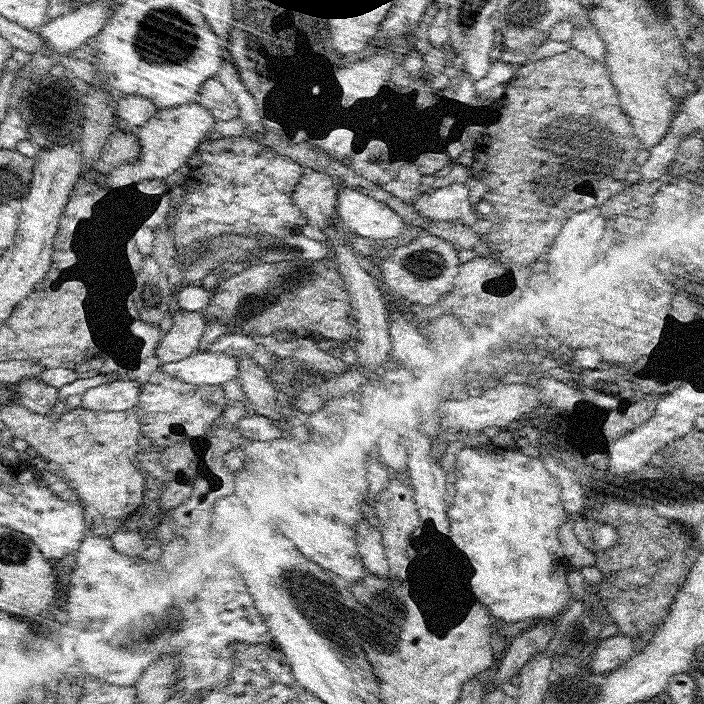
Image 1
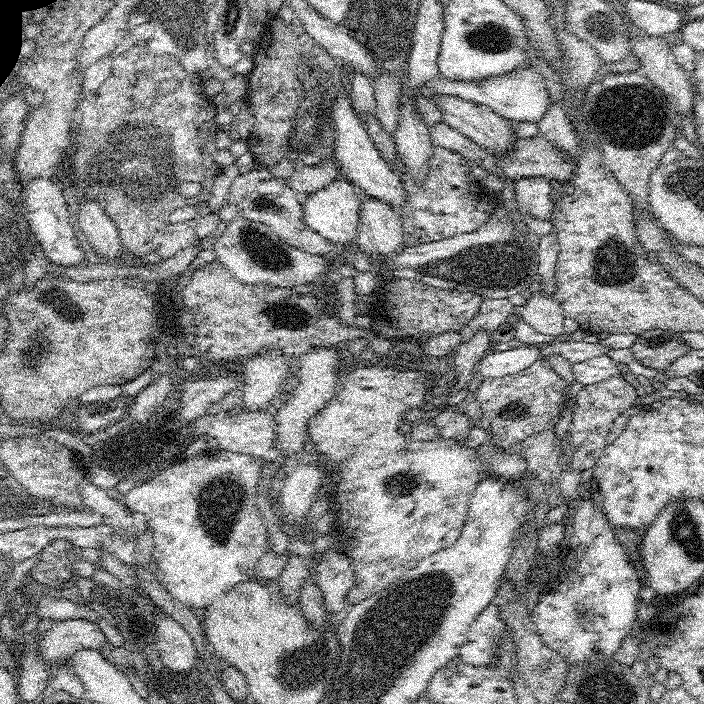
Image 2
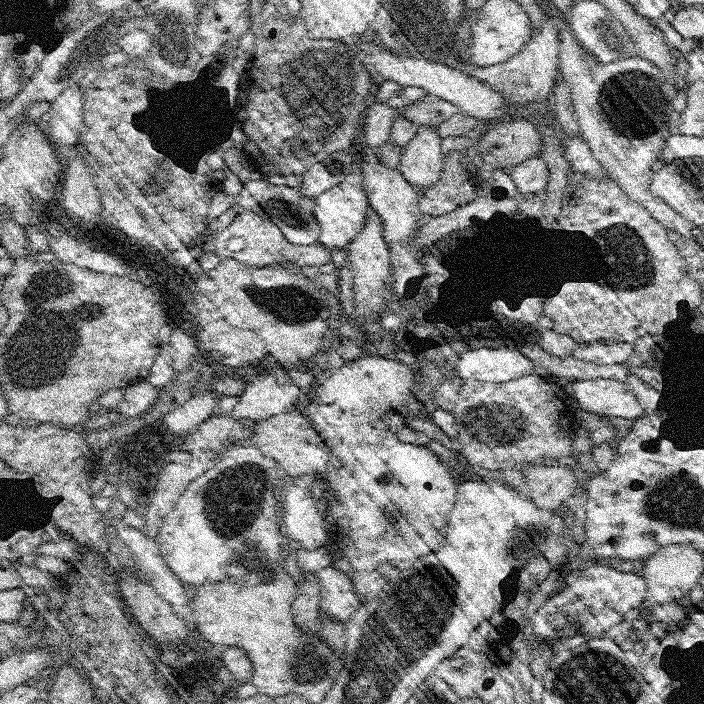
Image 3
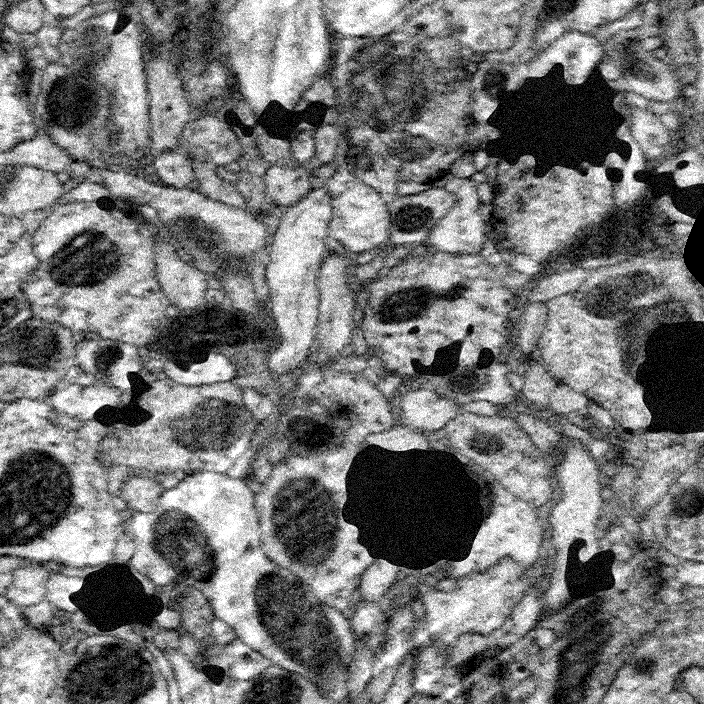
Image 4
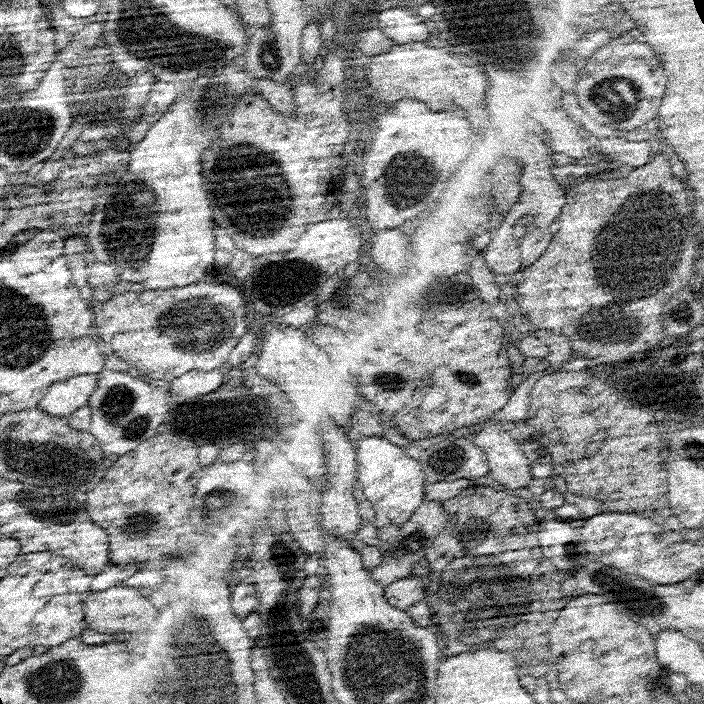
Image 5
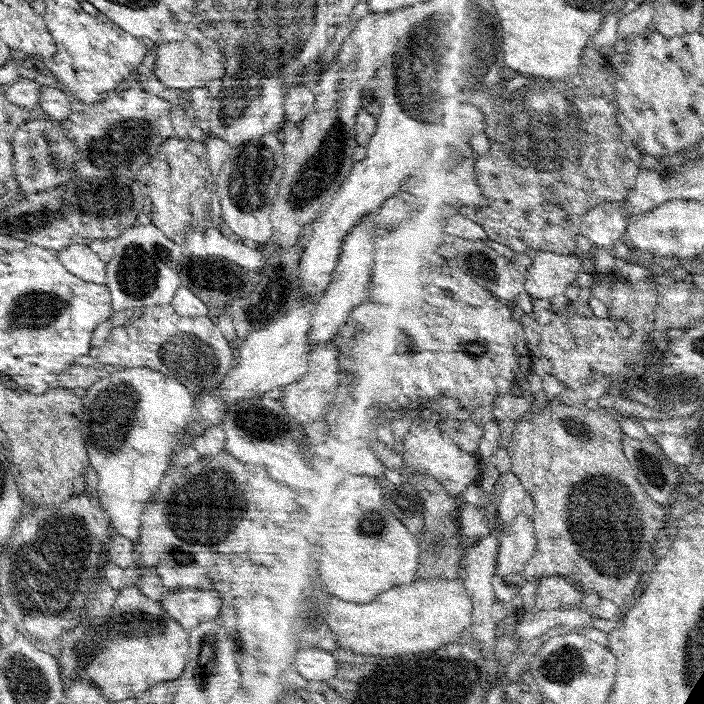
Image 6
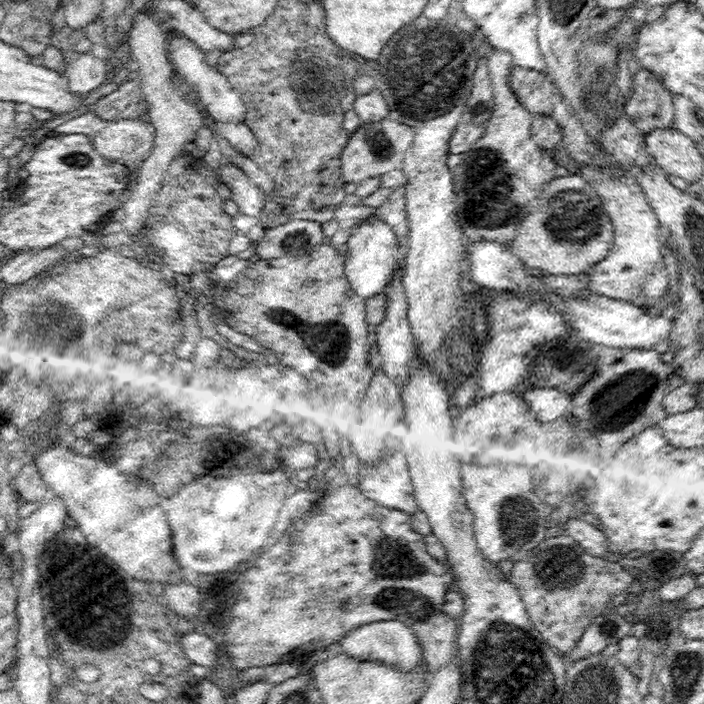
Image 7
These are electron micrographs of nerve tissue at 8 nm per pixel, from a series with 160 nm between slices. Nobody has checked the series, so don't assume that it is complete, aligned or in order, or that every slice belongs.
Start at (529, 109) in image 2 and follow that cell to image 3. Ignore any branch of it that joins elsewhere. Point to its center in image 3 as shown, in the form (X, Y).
(529, 75)

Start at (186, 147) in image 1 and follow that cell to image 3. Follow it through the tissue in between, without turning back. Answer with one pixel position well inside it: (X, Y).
(473, 99)

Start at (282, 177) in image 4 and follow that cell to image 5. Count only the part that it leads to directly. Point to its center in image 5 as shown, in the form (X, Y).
(341, 518)

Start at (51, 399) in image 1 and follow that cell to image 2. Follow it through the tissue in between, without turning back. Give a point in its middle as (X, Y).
(656, 349)

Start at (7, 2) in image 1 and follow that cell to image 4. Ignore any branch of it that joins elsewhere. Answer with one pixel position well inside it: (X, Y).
(62, 0)

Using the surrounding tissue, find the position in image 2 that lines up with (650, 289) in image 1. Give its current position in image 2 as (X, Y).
(44, 325)

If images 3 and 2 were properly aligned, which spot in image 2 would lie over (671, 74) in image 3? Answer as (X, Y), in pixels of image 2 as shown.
(669, 85)

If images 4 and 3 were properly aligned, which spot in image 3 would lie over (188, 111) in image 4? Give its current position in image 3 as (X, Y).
(515, 111)

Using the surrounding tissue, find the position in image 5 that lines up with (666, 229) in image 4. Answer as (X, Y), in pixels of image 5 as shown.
(684, 367)

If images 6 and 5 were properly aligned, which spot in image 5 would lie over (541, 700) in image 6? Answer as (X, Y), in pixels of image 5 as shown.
(605, 57)

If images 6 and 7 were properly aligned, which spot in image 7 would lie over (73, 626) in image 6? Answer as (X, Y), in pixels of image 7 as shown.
(475, 694)

